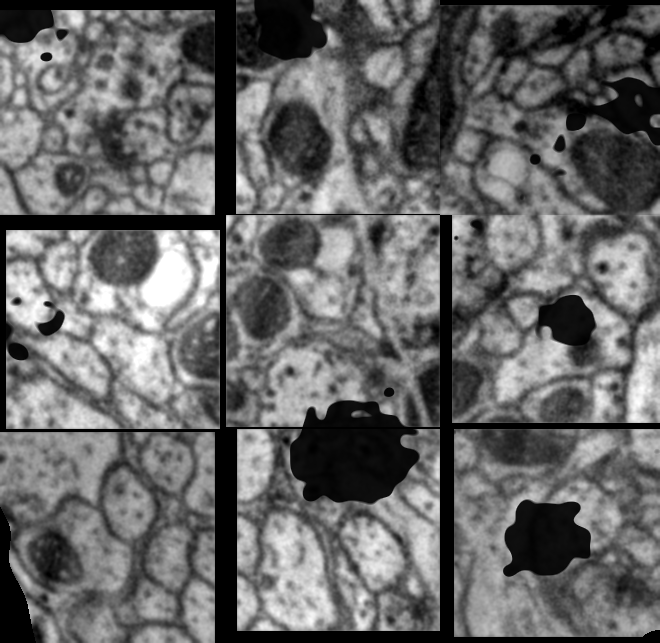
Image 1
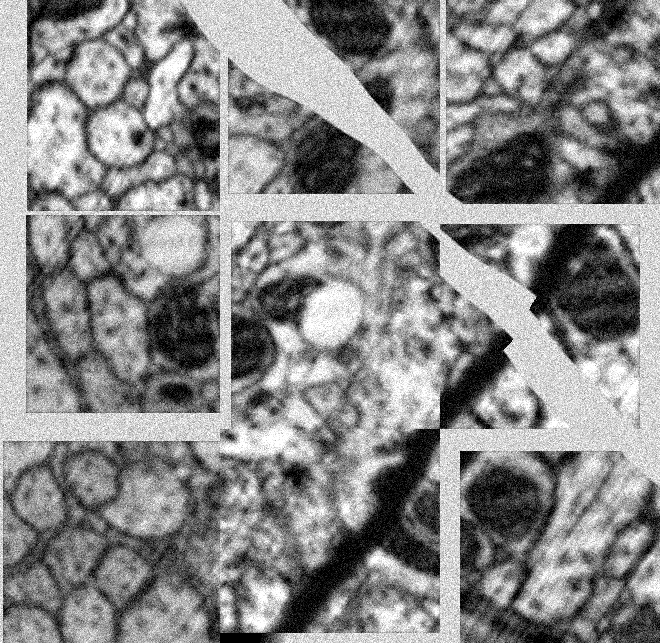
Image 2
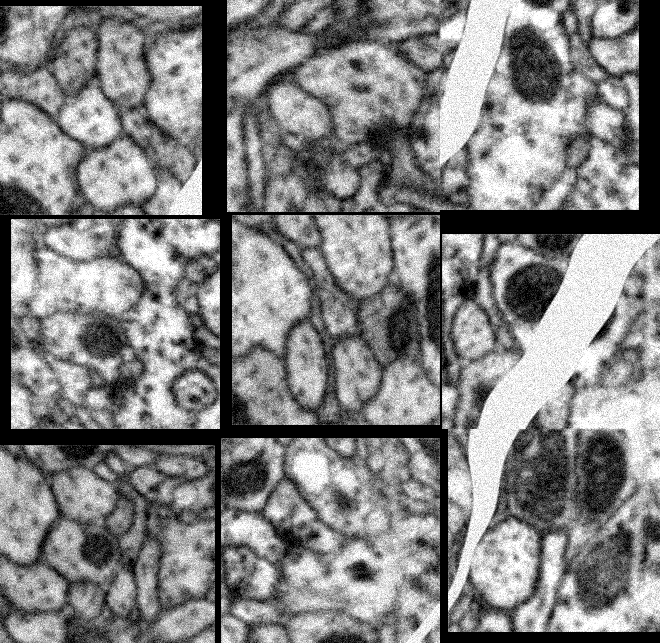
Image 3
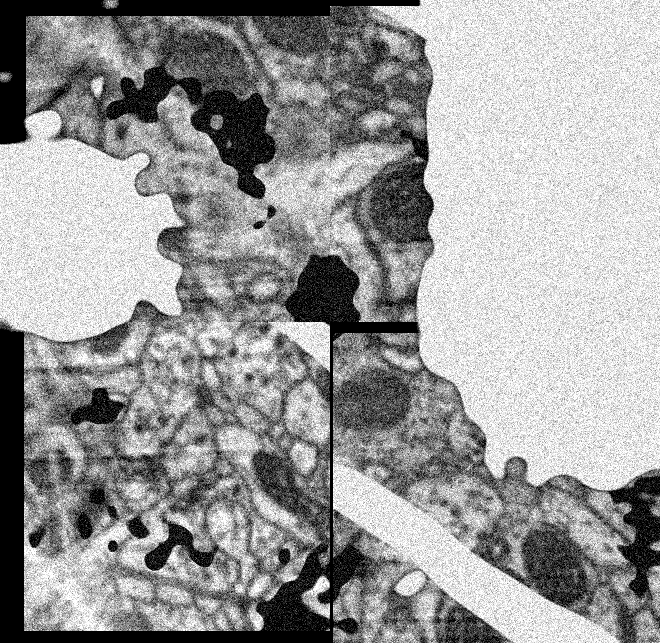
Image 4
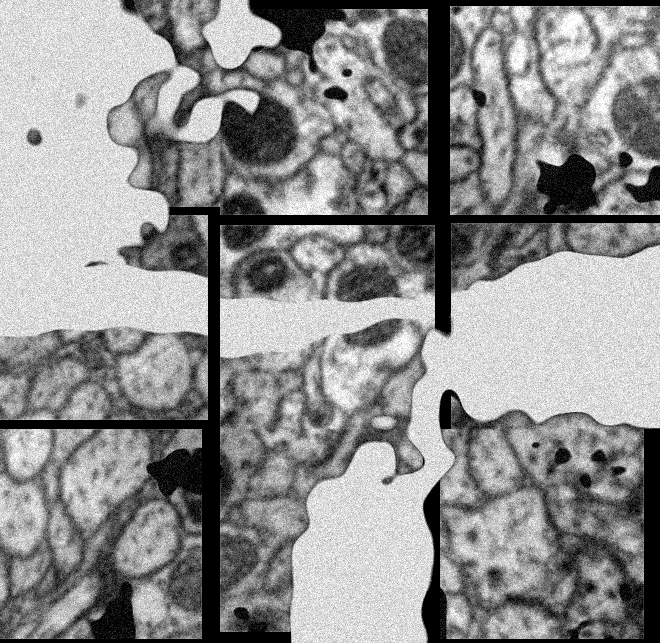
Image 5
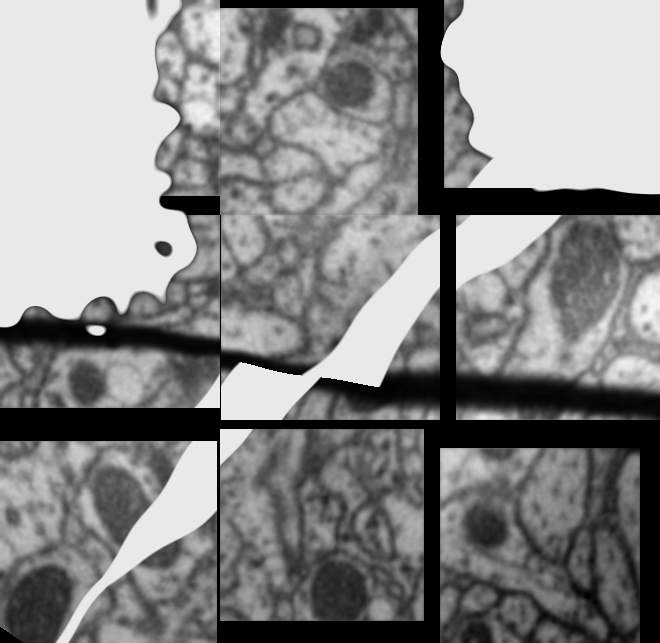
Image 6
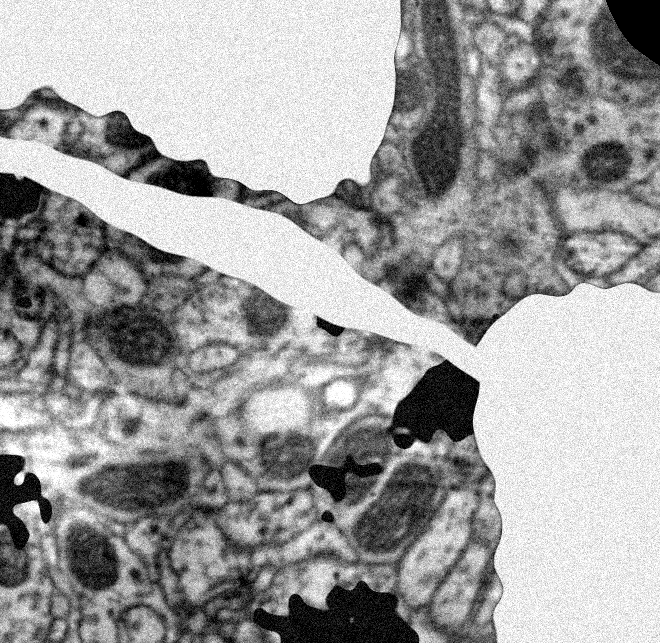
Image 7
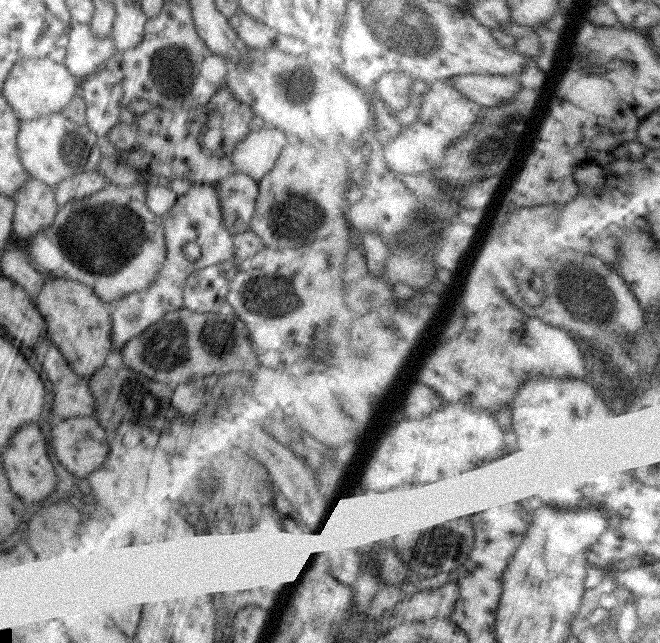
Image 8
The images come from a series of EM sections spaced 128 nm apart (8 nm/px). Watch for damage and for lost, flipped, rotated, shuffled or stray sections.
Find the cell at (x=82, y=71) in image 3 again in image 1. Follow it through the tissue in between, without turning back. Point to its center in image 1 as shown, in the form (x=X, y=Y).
(x=167, y=559)

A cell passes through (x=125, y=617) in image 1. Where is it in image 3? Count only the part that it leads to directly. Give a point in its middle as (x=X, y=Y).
(x=41, y=88)

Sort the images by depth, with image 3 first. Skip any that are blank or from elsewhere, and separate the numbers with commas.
3, 6, 5, 8, 1, 2, 7, 4

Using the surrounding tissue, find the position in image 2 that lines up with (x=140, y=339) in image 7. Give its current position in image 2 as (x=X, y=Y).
(x=490, y=199)

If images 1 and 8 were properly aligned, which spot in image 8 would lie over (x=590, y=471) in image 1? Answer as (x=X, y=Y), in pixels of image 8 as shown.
(x=455, y=612)

